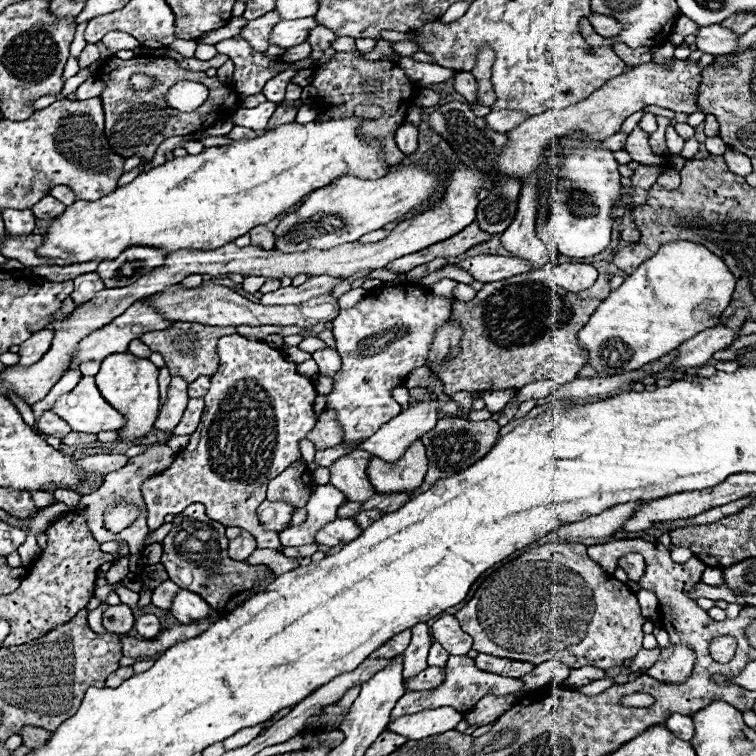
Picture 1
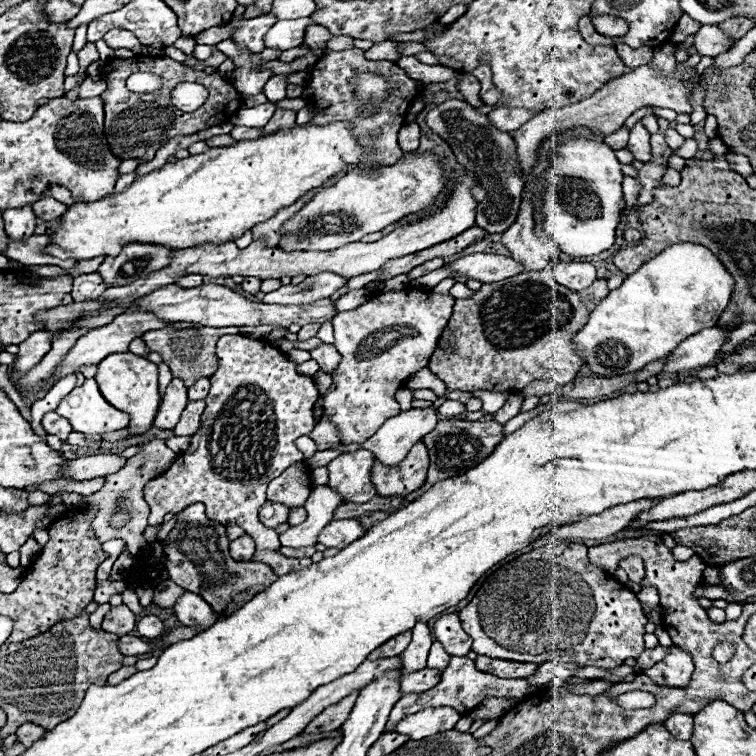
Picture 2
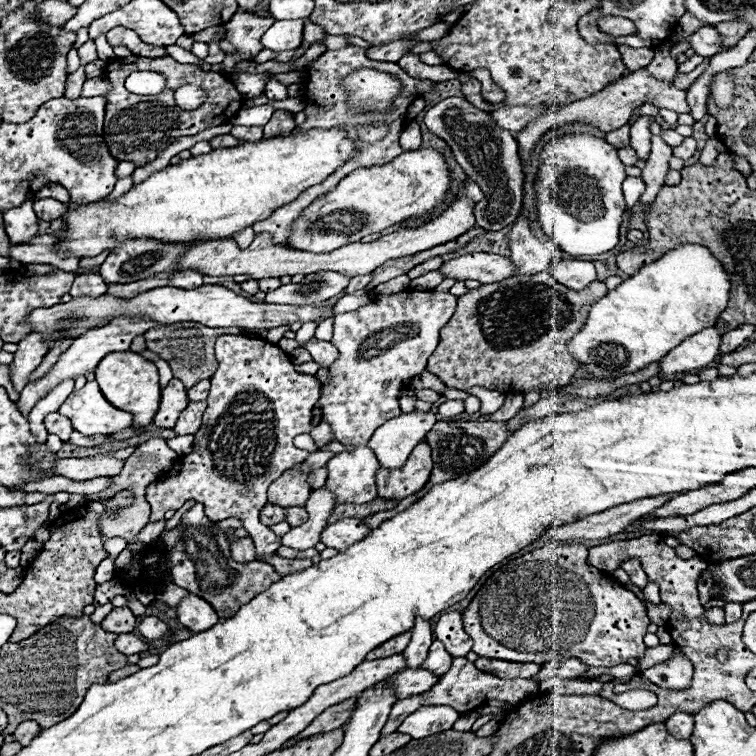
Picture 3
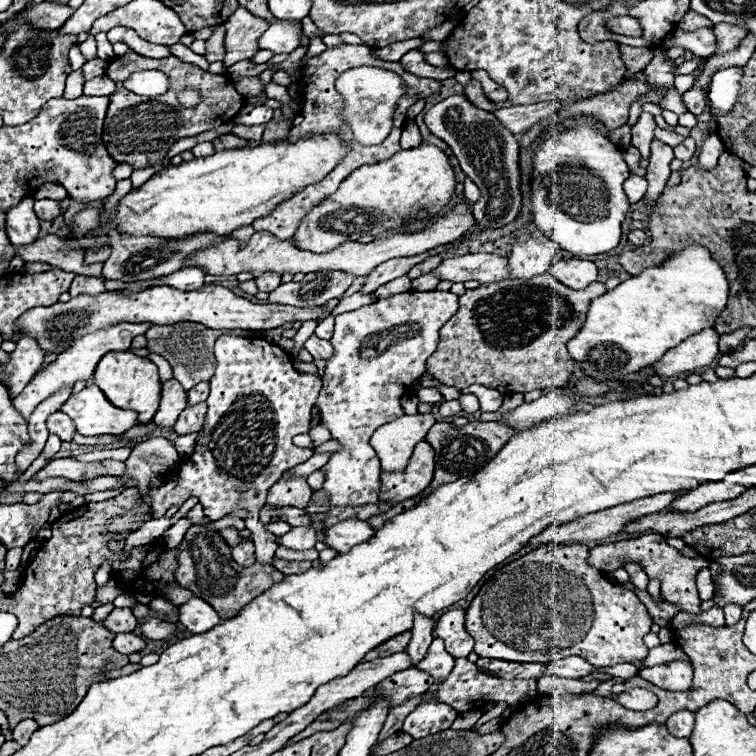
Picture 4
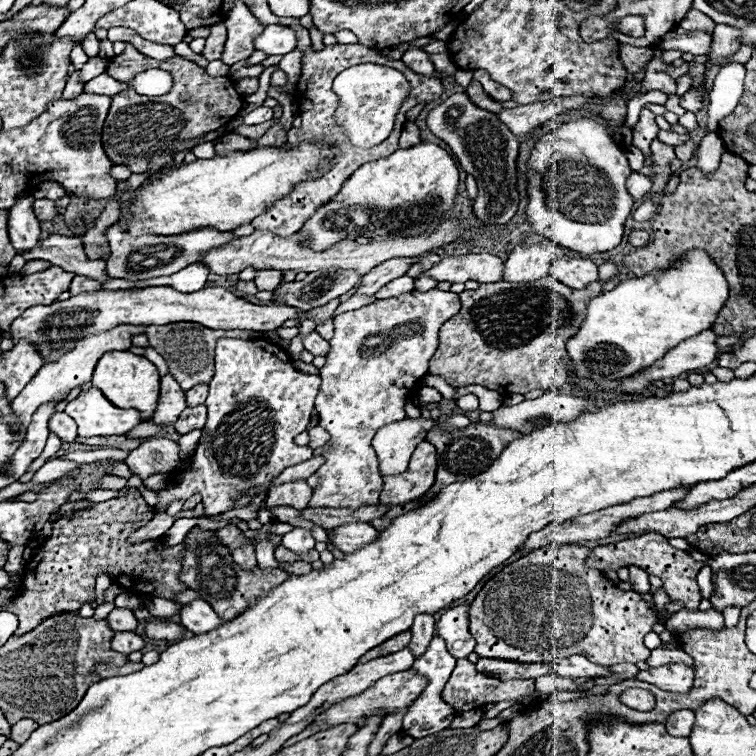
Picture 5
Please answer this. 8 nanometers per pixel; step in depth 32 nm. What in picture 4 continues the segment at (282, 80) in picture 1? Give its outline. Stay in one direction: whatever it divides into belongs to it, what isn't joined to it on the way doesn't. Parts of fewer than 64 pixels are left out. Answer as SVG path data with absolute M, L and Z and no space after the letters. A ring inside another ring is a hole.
M268 84L266 86L266 96L268 98L274 98L274 100L278 100L278 102L282 102L282 104L288 104L292 98L286 94L286 88L284 86L278 86L278 84Z

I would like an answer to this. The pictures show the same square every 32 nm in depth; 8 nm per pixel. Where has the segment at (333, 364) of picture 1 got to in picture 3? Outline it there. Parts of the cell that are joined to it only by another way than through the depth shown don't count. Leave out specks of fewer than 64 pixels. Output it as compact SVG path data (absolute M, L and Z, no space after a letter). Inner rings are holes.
M316 338L306 342L306 350L312 354L314 362L320 362L324 368L328 368L338 356L338 350L330 342L322 342L322 340L316 340Z

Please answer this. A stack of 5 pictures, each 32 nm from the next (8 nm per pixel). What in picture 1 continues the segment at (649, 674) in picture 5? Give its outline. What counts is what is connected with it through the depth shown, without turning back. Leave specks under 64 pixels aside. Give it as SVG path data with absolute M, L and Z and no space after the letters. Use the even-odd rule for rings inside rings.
M670 644L662 648L662 658L646 670L646 674L658 682L680 684L686 682L694 668L694 652L688 646Z

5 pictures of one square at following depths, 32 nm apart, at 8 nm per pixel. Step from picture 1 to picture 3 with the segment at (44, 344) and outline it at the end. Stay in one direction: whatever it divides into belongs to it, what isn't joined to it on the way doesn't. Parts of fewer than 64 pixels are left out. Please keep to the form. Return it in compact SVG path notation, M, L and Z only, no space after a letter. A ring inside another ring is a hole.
M30 334L18 342L18 350L14 352L14 360L8 366L10 382L14 384L16 392L20 392L26 386L32 370L36 370L36 366L40 366L46 352L48 352L48 348L42 344L40 334Z

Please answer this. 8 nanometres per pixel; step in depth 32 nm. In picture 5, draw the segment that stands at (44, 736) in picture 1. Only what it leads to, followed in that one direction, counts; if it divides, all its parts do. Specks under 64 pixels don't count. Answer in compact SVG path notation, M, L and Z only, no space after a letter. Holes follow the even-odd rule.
M20 720L20 722L16 722L12 728L10 728L10 740L14 740L14 742L26 742L28 740L28 736L30 736L30 732L36 728L38 724L34 722L34 720Z

